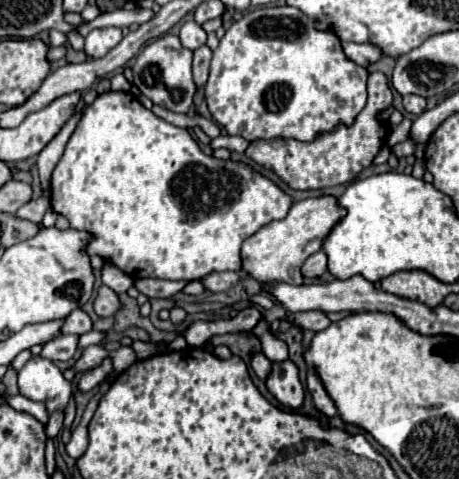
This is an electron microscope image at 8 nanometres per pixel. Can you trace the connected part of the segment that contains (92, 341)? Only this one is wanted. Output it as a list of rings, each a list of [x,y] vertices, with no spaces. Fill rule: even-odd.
[[[88,331],[88,333],[80,335],[80,343],[78,343],[78,347],[84,349],[84,347],[88,347],[88,345],[96,345],[96,343],[102,341],[102,337],[104,337],[104,335],[102,335],[100,331]]]

